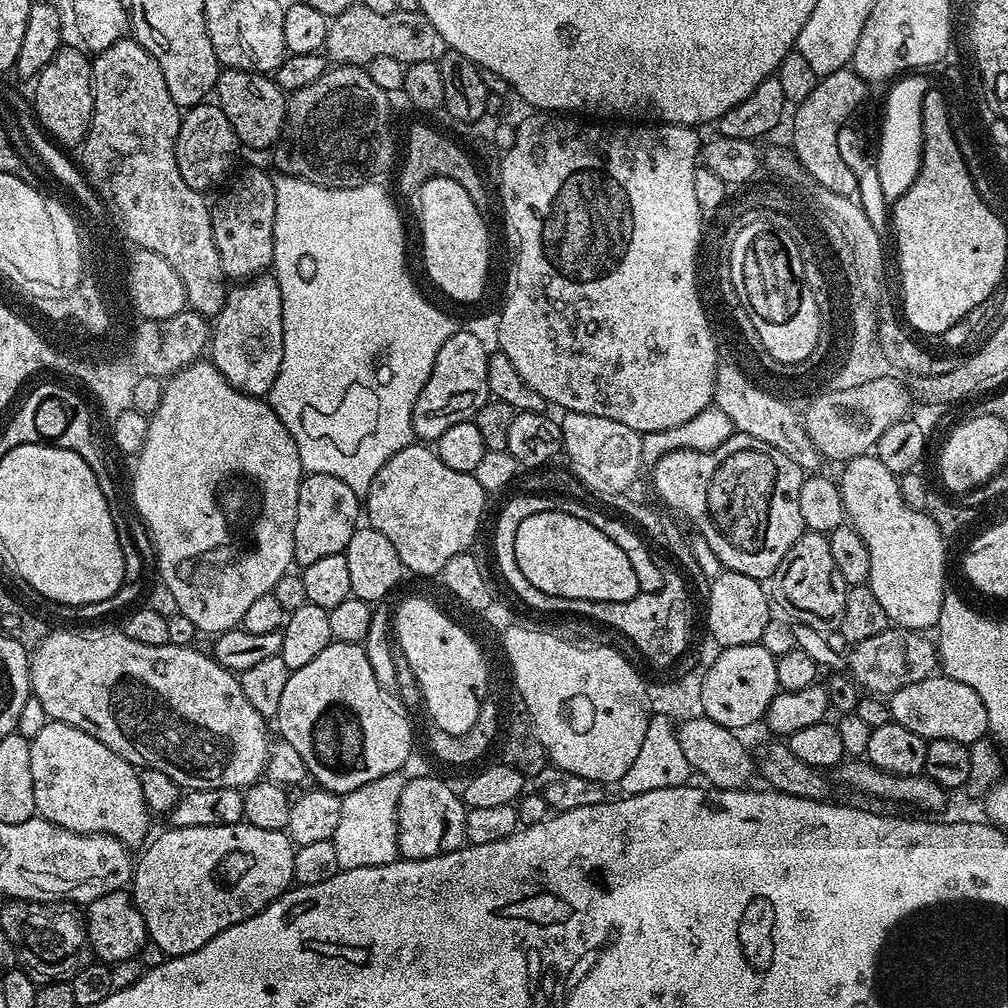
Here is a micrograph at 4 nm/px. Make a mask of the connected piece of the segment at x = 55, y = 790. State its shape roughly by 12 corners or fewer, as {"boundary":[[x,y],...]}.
{"boundary":[[49,720],[30,741],[39,819],[149,839],[136,765]]}

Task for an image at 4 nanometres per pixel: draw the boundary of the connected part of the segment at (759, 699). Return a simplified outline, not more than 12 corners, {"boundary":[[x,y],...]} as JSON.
{"boundary":[[760,644],[720,648],[701,675],[703,715],[760,724],[780,691]]}

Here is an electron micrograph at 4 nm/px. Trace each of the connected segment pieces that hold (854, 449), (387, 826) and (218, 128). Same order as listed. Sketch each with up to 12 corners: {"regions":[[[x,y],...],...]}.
{"regions":[[[879,383],[819,399],[814,446],[827,461],[869,455],[908,396]],[[399,773],[341,797],[341,871],[397,859]],[[212,102],[181,117],[176,161],[205,193],[225,178],[240,143]]]}

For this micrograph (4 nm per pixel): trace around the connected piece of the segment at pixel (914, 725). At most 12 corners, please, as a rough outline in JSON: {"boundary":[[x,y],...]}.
{"boundary":[[943,674],[887,697],[891,723],[923,740],[972,745],[989,735],[986,706]]}

